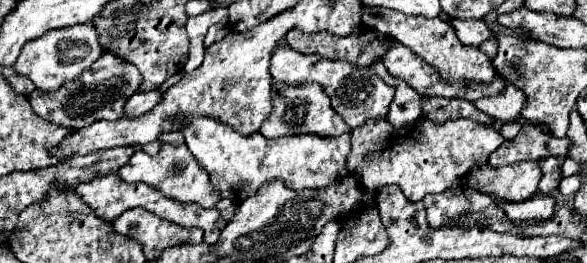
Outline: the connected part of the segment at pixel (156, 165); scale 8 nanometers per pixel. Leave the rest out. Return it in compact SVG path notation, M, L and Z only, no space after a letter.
M163 143L161 151L157 155L147 155L145 151L135 151L135 155L129 159L125 167L117 171L117 175L125 183L147 183L155 187L165 197L179 201L179 203L197 203L201 207L211 209L219 201L219 193L213 189L209 175L205 169L201 169L187 149L187 145L167 145Z

